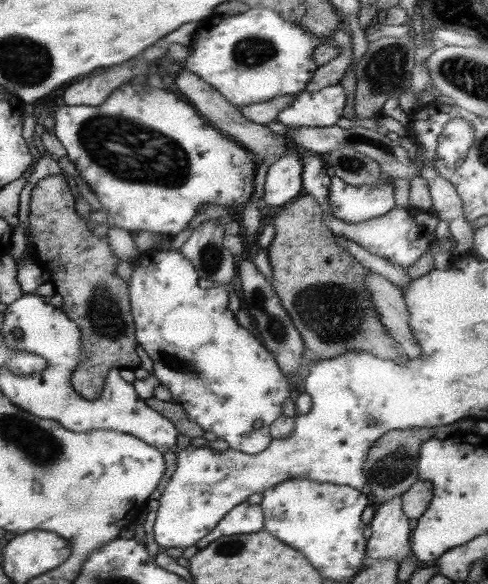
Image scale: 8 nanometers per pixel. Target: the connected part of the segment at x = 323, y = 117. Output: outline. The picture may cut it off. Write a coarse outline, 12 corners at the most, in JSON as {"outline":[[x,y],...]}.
{"outline":[[340,84],[298,93],[277,116],[288,127],[331,127],[342,117]]}

